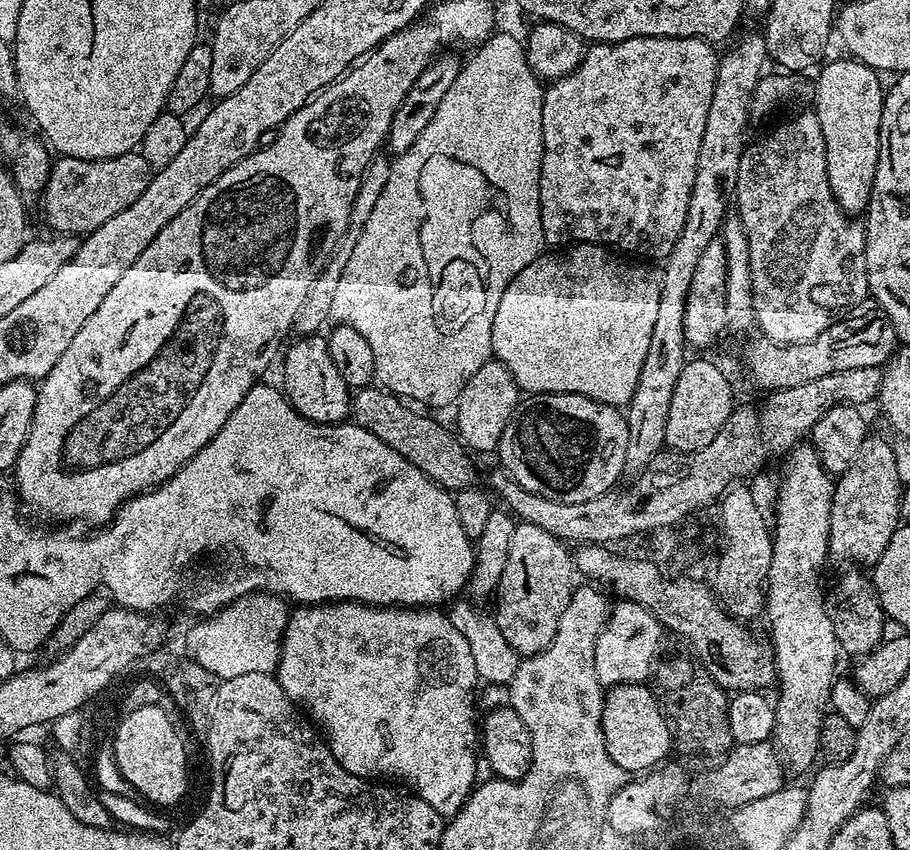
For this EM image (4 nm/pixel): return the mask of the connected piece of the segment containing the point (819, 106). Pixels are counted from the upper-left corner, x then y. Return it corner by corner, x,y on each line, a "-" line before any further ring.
829,59
819,69
821,72
816,80
814,111
818,126
822,126
822,138
826,142
826,174
830,178
830,190
844,212
864,214
868,210
878,166
886,88
880,85
881,77
875,68
866,66
860,60
843,59

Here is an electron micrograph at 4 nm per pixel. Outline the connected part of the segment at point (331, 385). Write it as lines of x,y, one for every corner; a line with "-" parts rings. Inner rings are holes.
327,335
300,336
296,338
296,341
294,340
287,345
282,356
282,361
284,360
284,384
282,383
284,395
294,406
294,410
298,410
298,414
302,414
307,420
313,420
316,424
345,423
352,410
354,392
342,379
338,366
334,366
334,358
330,358

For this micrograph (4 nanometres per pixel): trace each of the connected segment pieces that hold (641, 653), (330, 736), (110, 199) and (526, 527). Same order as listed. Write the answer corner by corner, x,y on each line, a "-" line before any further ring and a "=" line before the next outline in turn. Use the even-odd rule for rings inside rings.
621,599
619,603
611,609
608,622
596,640
594,668
604,686
645,683
661,659
660,647
666,637
664,625
657,622
650,610
633,600
=
350,600
297,607
289,615
288,629
284,631
284,642
280,646
280,664
274,675
276,681
282,686
282,690
286,690
289,698
301,709
306,710
307,715
314,721
315,727
328,741
328,748
334,754
334,758
338,758
340,765
350,770
350,774
373,782
405,784
408,787
405,789
409,793
419,796
427,804
434,806
434,810
438,810
438,814
445,818
455,816
460,811
460,807
467,802
468,795
478,783
478,777
476,777
476,752
478,756
476,684
478,685
478,677
474,657
466,638
454,628
443,611
433,610
428,606
373,608
371,604
358,604
=
136,150
97,160
60,156
53,163
42,193
44,220
53,228
53,233
83,237
98,230
102,222
110,222
110,218
126,210
130,202
138,202
138,198
142,198
142,190
146,190
153,175
154,170
146,158
=
517,523
514,539
510,541
510,558
506,558
506,570
502,570
502,578
496,587
494,617
506,642
521,657
534,656
542,649
550,647
554,634
558,634
558,624
562,622
562,614
566,614
566,606
570,606
574,591
574,556
570,548
568,552
568,548
565,541
554,538
554,534
550,534
550,530
542,530
542,526

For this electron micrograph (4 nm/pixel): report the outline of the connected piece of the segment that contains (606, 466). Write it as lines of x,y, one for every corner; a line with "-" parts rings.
542,392
529,400
532,401
527,401
508,423
500,440
498,457
504,463
503,471
526,490
554,502
590,502
590,498
613,491
616,479
625,475
626,446
630,442
627,415
615,404
603,404
573,392

